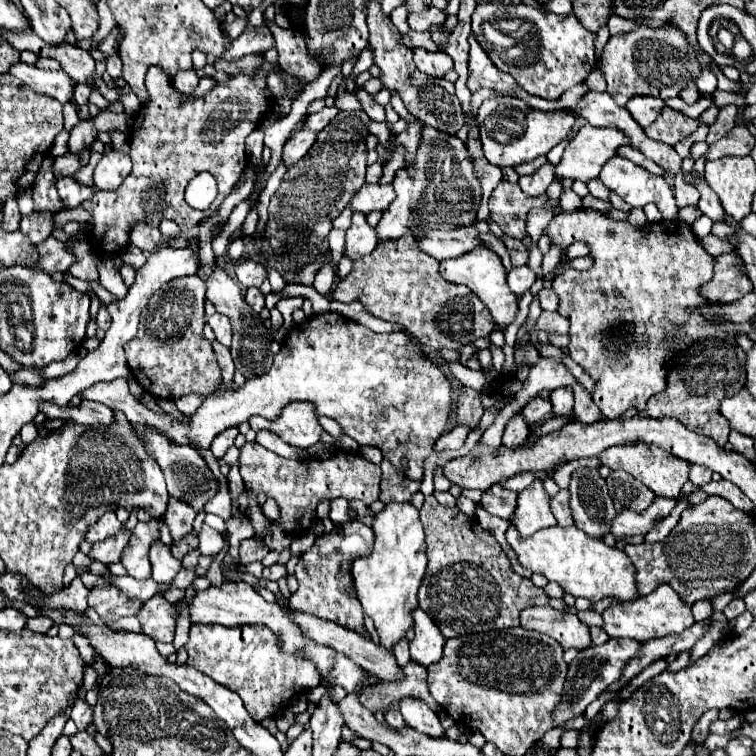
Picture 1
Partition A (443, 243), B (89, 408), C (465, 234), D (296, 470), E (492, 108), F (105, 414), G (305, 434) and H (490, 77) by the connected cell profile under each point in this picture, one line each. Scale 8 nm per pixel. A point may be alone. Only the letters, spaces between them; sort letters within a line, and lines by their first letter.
A C
B F
D
E
G
H

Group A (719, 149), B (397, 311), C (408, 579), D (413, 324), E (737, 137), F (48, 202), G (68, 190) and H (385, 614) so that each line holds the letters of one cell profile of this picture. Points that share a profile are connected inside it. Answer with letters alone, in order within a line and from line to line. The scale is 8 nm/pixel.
A E
B D
C H
F
G

